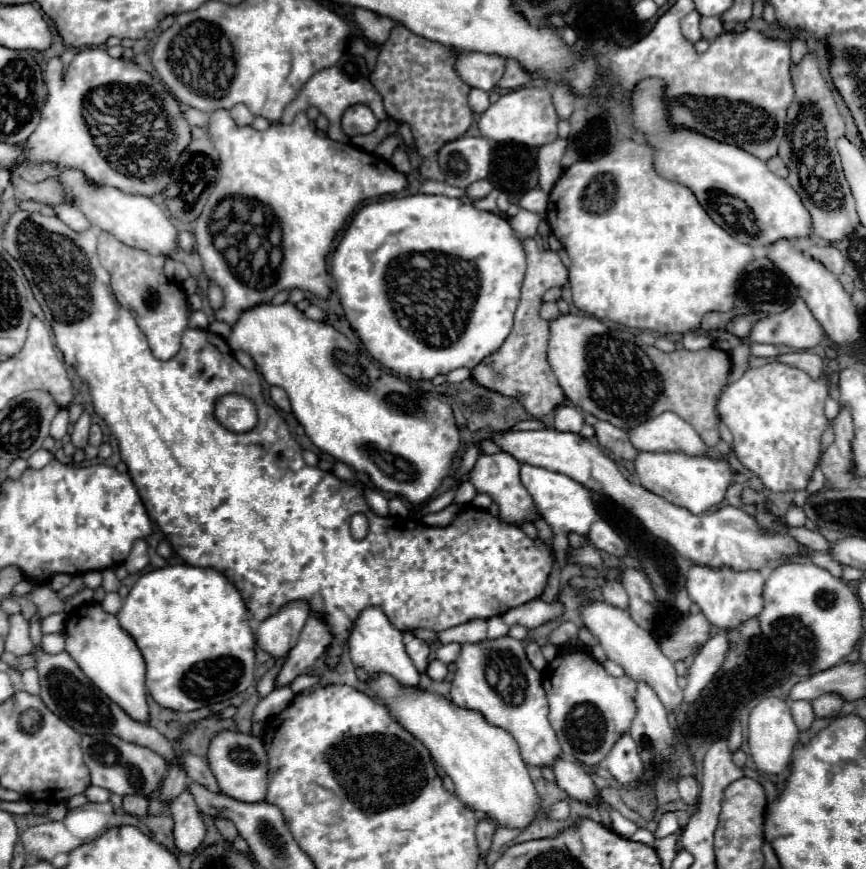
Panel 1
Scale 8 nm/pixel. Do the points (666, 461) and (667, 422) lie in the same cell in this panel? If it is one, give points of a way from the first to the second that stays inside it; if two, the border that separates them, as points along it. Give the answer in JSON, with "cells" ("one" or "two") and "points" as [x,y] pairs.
{"cells":"two","points":[[638,451],[683,451],[690,455],[706,454],[717,458],[724,458]]}

